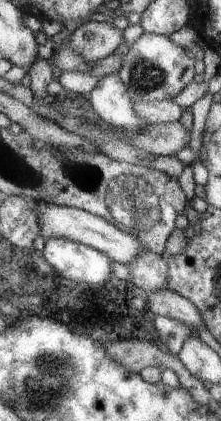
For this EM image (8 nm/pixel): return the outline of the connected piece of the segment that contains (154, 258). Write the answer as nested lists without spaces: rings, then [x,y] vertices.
[[[144,251],[138,259],[125,265],[129,269],[129,280],[147,294],[169,289],[169,262],[162,254]]]

